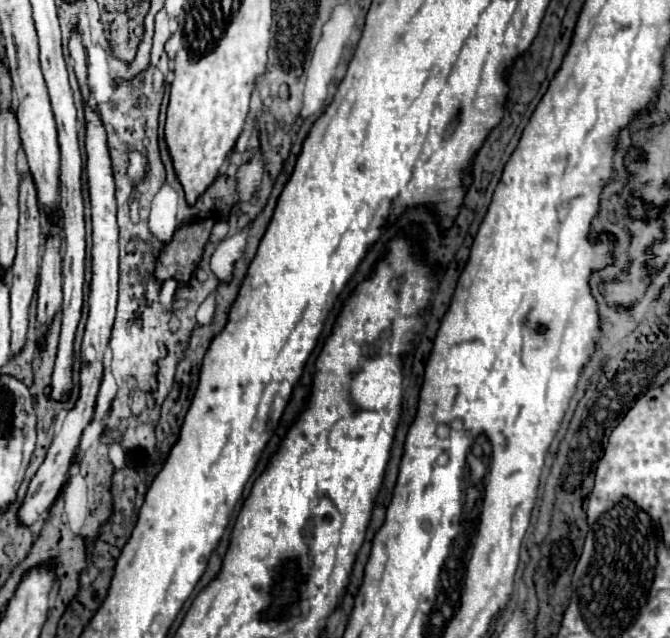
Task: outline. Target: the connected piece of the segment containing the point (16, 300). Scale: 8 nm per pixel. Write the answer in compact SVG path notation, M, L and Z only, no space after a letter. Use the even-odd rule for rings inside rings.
M25 177L19 187L19 231L17 231L17 257L11 267L11 355L21 353L27 341L27 325L29 325L29 305L37 287L37 273L39 273L39 243L41 235L41 211L37 205L37 193L31 177Z

